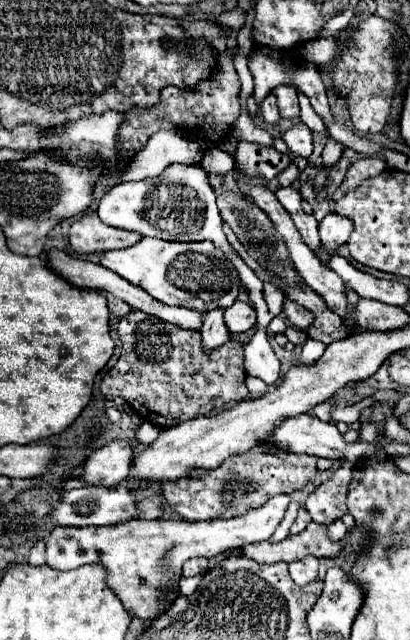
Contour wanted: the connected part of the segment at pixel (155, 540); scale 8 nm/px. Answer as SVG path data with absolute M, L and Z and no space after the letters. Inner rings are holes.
M279 494L267 500L261 508L255 508L239 518L231 520L127 520L113 526L83 526L83 528L53 528L45 538L45 558L51 568L73 570L83 564L101 564L107 568L107 584L123 600L123 606L131 616L141 620L157 616L155 608L155 584L171 578L171 566L181 568L187 558L205 556L213 558L229 548L247 546L253 542L269 540L281 524L285 510L291 502L289 494ZM167 560L167 568L163 568Z

